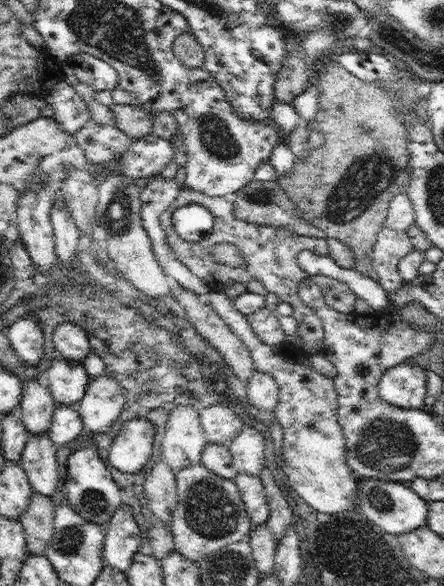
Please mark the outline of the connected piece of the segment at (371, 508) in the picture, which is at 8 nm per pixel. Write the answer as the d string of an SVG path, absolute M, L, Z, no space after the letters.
M363 479L365 483L358 486L358 503L361 513L369 517L375 525L386 533L393 534L395 537L401 533L407 533L417 527L425 526L427 523L428 500L417 495L416 491L405 482L381 481L379 479Z

